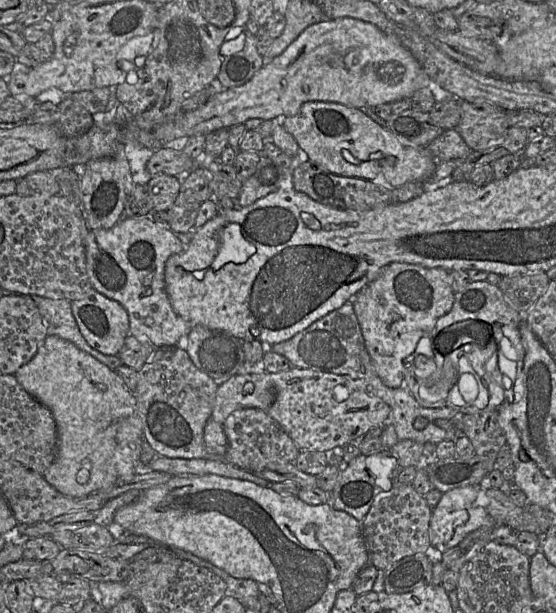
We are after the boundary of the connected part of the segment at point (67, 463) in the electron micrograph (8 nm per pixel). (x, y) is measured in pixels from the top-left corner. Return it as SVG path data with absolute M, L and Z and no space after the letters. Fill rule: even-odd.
M48 335L34 357L14 375L30 395L51 411L56 422L56 458L44 473L44 477L57 491L70 497L84 497L111 487L123 477L150 472L150 468L140 461L143 428L135 396L127 389L116 371L70 341Z

